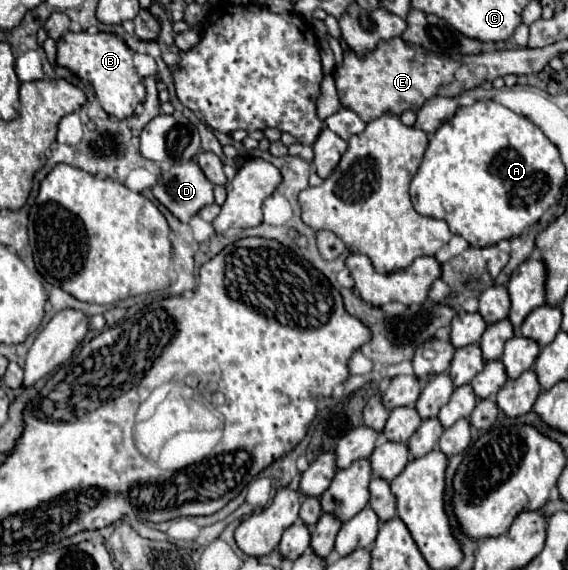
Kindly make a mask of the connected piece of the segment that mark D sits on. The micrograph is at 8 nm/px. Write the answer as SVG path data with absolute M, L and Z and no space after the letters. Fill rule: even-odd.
M185 161L159 175L153 185L153 195L181 223L189 223L201 207L213 203L213 185L195 161Z

